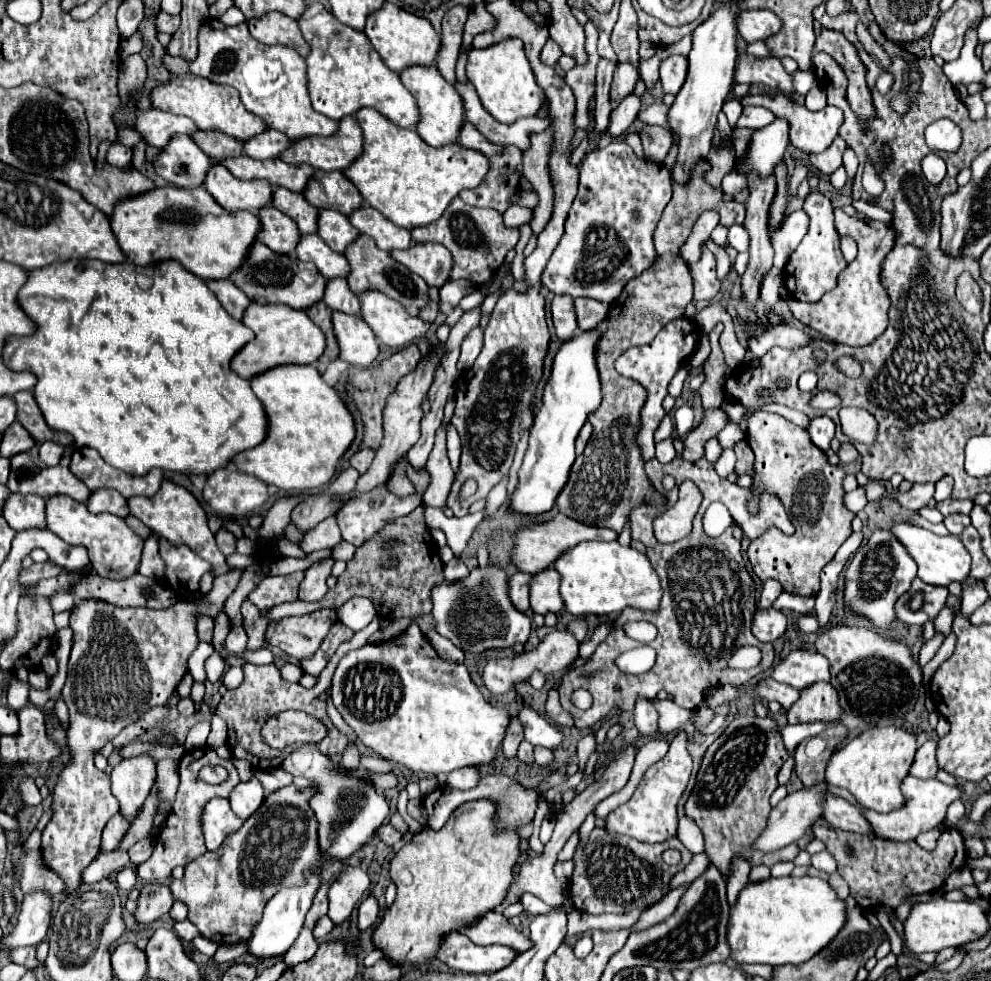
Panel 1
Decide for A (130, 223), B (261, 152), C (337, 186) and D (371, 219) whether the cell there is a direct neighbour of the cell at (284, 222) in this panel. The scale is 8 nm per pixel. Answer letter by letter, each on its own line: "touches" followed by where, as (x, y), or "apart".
A: touches (261, 226)
B: apart
C: apart
D: apart

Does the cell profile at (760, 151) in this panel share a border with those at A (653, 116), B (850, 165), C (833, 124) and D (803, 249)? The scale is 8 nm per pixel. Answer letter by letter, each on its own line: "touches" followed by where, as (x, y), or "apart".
A: apart
B: apart
C: touches (789, 127)
D: apart

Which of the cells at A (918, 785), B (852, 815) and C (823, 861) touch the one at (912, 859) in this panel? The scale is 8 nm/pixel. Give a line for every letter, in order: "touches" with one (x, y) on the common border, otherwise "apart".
A: touches (893, 839)
B: touches (845, 829)
C: touches (834, 858)

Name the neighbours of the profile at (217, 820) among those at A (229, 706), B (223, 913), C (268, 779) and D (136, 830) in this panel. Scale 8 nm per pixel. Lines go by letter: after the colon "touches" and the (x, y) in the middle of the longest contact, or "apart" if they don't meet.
A: apart
B: touches (226, 837)
C: apart
D: apart

